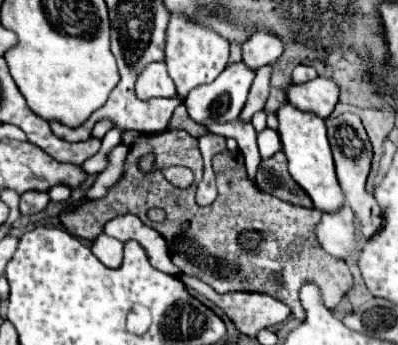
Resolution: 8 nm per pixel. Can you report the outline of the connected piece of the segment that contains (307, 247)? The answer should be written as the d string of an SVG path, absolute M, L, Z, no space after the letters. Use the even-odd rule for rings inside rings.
M183 130L177 132L161 132L161 134L143 134L143 138L139 138L133 146L131 152L127 156L127 164L125 164L125 176L119 180L119 184L115 184L109 194L101 200L87 200L85 204L81 204L77 210L65 212L61 214L61 222L63 226L85 240L93 240L97 234L101 234L103 224L111 218L115 218L117 214L135 214L139 216L147 226L155 228L169 246L171 252L171 260L175 266L179 266L179 270L183 274L193 274L197 278L201 278L203 282L207 282L211 288L215 288L219 294L225 292L259 292L259 294L267 294L273 296L275 300L281 300L283 304L287 304L291 308L291 314L303 322L305 320L305 312L299 306L299 286L305 280L311 280L315 284L319 284L319 288L323 290L323 298L325 298L325 306L327 308L335 308L341 298L349 292L349 288L353 286L353 276L347 268L347 264L339 258L329 256L317 242L315 238L315 226L319 224L321 212L315 208L301 208L301 206L291 206L271 194L263 194L261 190L257 190L255 186L251 186L247 174L245 174L245 164L243 164L243 156L239 152L221 152L213 158L213 170L217 174L217 190L219 190L219 198L211 204L201 208L195 202L195 182L181 190L175 188L171 182L167 182L167 178L163 176L163 170L169 166L187 166L191 170L195 170L191 166L191 136ZM145 154L155 154L155 170L149 174L143 174L139 170L139 160ZM149 208L163 208L165 210L165 220L163 222L151 222L147 218L147 210Z

